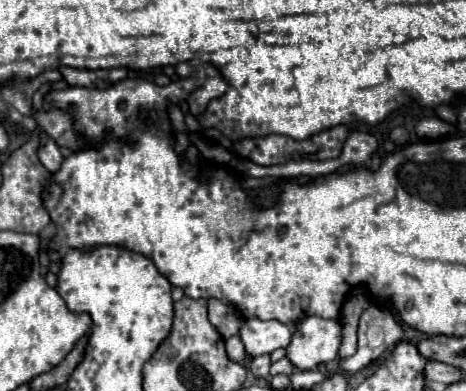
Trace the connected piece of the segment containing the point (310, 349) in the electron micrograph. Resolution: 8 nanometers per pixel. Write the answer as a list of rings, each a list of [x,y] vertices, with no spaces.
[[[312,315],[296,325],[292,341],[286,347],[286,357],[302,371],[314,369],[320,363],[336,359],[340,339],[342,327],[338,321]]]

